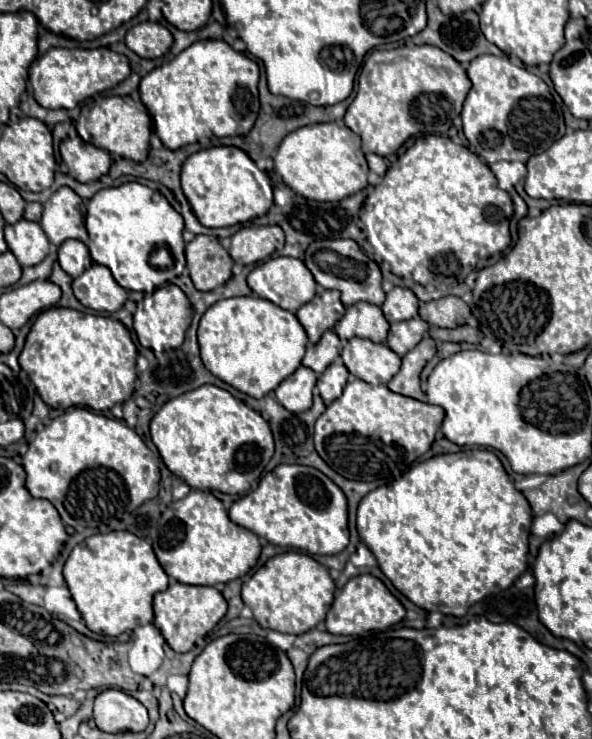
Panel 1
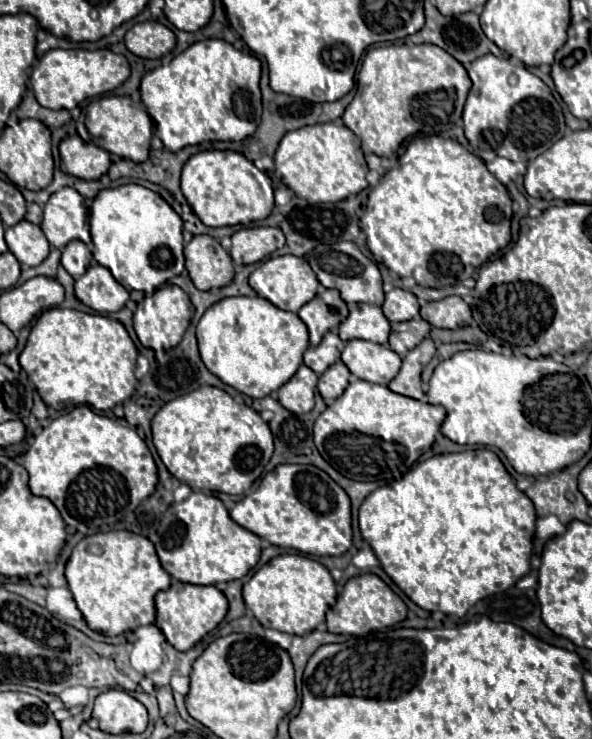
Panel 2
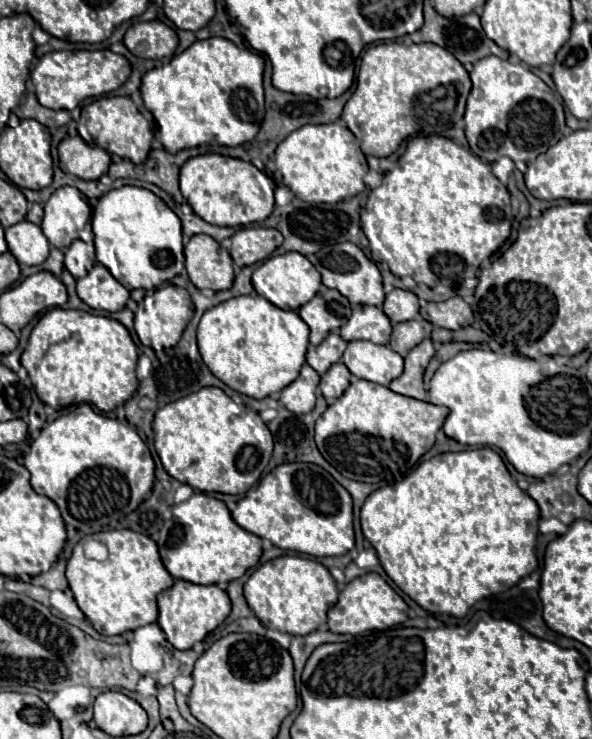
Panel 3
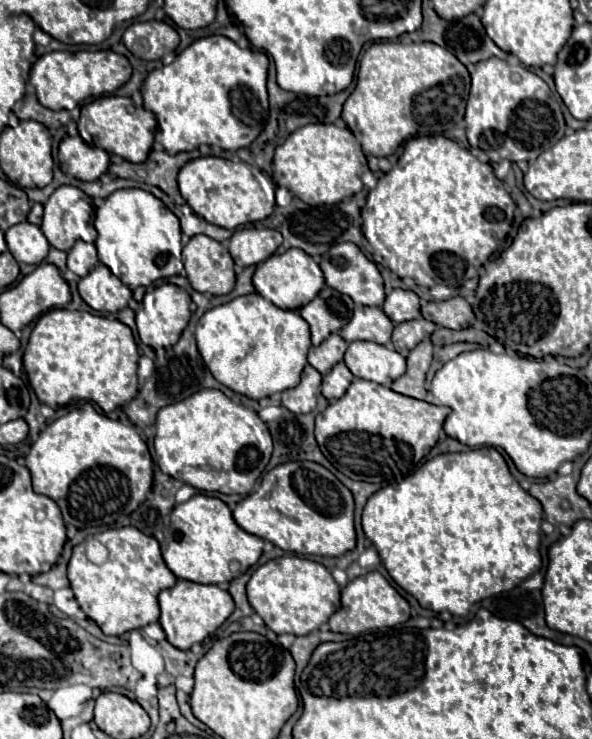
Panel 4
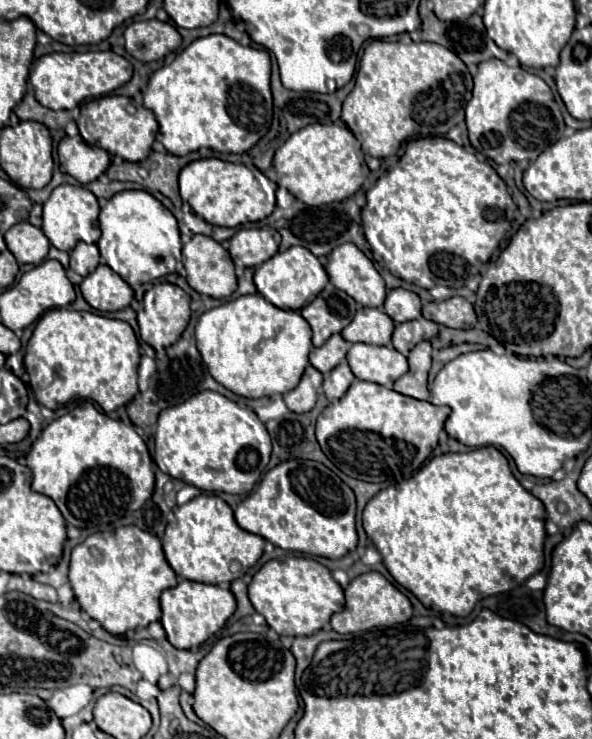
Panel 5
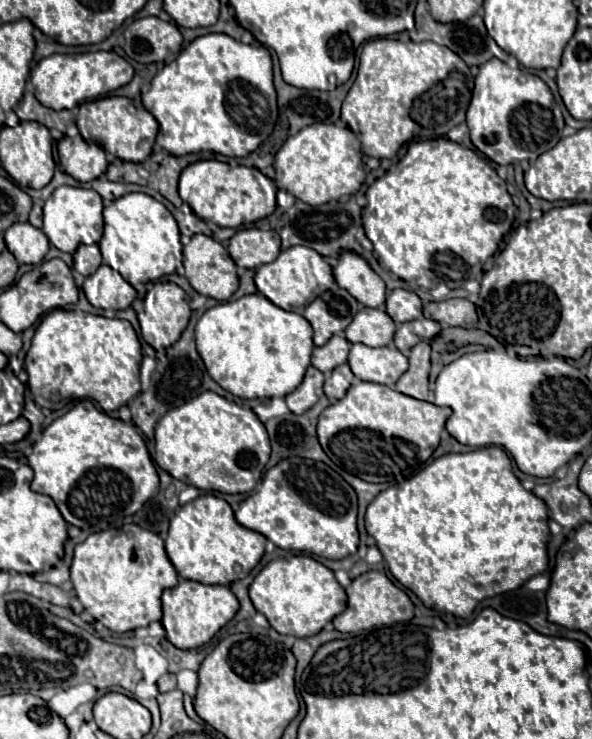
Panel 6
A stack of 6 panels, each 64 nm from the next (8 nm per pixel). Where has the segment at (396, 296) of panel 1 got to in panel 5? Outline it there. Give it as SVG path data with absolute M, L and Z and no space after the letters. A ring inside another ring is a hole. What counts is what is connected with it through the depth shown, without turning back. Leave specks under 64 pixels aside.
M396 288L386 296L384 302L384 312L394 320L394 322L408 322L420 318L420 298L404 288Z

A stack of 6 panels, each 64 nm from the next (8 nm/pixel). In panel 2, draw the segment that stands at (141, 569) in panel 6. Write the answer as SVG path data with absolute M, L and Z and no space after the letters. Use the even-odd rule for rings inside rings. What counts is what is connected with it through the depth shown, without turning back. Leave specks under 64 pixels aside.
M112 530L88 536L72 550L66 564L66 580L88 626L94 632L118 636L154 622L154 596L156 592L166 590L172 578L160 566L154 544L148 538L128 530ZM90 544L100 544L102 554L88 552Z

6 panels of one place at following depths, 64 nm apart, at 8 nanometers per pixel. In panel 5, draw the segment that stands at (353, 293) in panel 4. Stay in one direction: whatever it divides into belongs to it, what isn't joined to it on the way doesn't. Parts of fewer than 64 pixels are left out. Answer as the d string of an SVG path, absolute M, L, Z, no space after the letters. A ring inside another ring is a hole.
M352 244L336 246L324 262L330 282L362 306L380 308L386 298L384 280L374 264Z

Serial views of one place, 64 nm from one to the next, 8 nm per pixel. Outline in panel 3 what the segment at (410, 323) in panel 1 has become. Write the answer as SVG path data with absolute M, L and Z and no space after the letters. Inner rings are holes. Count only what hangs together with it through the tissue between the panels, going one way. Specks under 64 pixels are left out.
M408 320L406 324L394 324L390 346L400 356L406 356L414 346L418 346L424 338L428 338L432 326L426 320Z

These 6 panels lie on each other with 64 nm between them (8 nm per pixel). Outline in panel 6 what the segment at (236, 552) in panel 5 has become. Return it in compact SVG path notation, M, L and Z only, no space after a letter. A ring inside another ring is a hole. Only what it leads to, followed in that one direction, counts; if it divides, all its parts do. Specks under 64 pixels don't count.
M213 493L201 494L196 500L180 506L170 522L166 538L166 554L182 578L224 586L248 576L260 562L264 546L266 538L240 526L228 502Z

